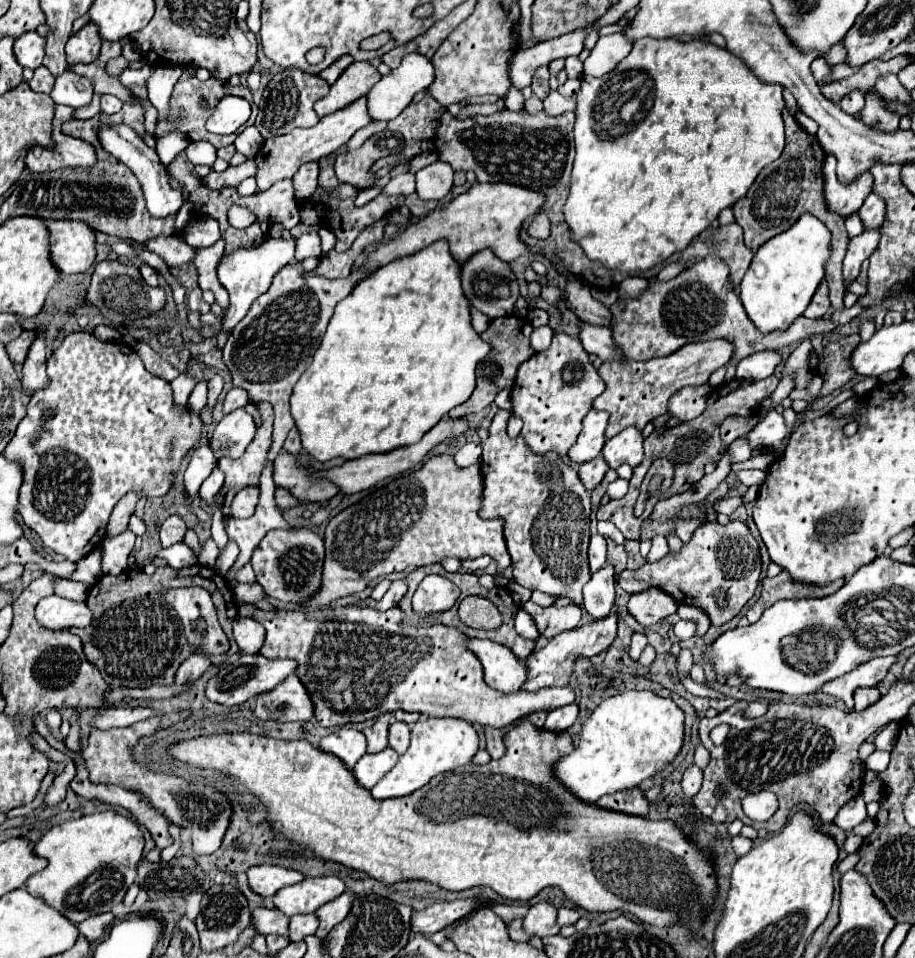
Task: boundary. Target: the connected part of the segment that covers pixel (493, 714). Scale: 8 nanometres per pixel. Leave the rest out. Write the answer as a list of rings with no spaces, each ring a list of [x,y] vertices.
[[[346,605],[342,609],[318,609],[318,611],[288,611],[288,609],[278,609],[278,611],[262,611],[262,609],[256,609],[252,619],[256,619],[260,625],[264,625],[266,629],[266,639],[264,639],[264,645],[260,649],[260,655],[264,655],[266,659],[294,659],[298,663],[298,667],[294,669],[294,675],[302,681],[302,685],[306,687],[310,699],[312,699],[312,705],[314,705],[314,717],[316,721],[322,725],[322,727],[340,727],[340,725],[346,725],[346,723],[358,723],[358,721],[368,721],[368,719],[376,719],[380,713],[392,713],[396,709],[404,709],[404,711],[418,711],[422,715],[430,715],[430,717],[456,717],[456,719],[464,719],[464,721],[470,721],[470,723],[480,723],[480,725],[490,725],[490,727],[508,727],[512,725],[516,719],[522,719],[534,711],[552,711],[556,707],[564,707],[564,705],[570,705],[574,703],[574,689],[568,685],[568,687],[548,687],[548,689],[540,689],[540,691],[534,691],[534,693],[528,693],[528,691],[516,691],[516,693],[498,693],[494,689],[490,689],[484,681],[482,681],[482,665],[480,661],[466,649],[466,641],[468,637],[462,635],[456,627],[446,627],[446,625],[432,625],[432,627],[416,627],[416,625],[402,625],[400,619],[402,619],[402,611],[398,607],[394,609],[388,609],[388,611],[376,611],[372,607],[362,607],[362,605]]]

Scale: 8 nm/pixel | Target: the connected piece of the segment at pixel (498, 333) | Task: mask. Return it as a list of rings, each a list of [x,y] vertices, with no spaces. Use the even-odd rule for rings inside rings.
[[[510,315],[510,317],[500,317],[500,319],[494,319],[494,321],[490,323],[490,327],[488,327],[480,337],[482,337],[482,341],[486,341],[492,349],[490,349],[490,353],[480,361],[480,365],[478,365],[478,369],[476,369],[476,389],[474,389],[472,397],[470,397],[466,403],[462,403],[462,405],[458,405],[456,409],[452,409],[452,411],[448,413],[448,417],[458,419],[458,417],[466,417],[466,415],[470,415],[470,413],[482,411],[484,407],[488,407],[488,405],[494,401],[494,397],[496,397],[502,389],[514,385],[518,367],[520,367],[530,355],[534,355],[534,351],[532,351],[532,347],[530,347],[530,333],[532,333],[530,321],[520,319],[520,317],[514,317],[514,315]]]

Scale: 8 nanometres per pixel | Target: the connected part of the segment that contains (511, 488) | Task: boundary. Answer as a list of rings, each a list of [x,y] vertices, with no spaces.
[[[498,411],[490,425],[490,435],[482,441],[482,477],[484,491],[478,515],[482,519],[502,519],[504,521],[504,541],[512,559],[512,575],[516,583],[534,591],[544,591],[558,597],[568,597],[576,605],[582,605],[582,587],[590,581],[588,571],[588,539],[590,539],[590,493],[586,493],[578,473],[564,463],[556,453],[536,455],[522,435],[510,439],[506,433],[510,413]]]

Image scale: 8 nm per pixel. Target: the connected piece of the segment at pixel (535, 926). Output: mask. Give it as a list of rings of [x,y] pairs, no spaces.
[[[540,901],[530,907],[528,915],[524,917],[524,927],[528,933],[534,933],[538,937],[556,935],[560,931],[556,917],[558,917],[558,909],[548,901]]]

